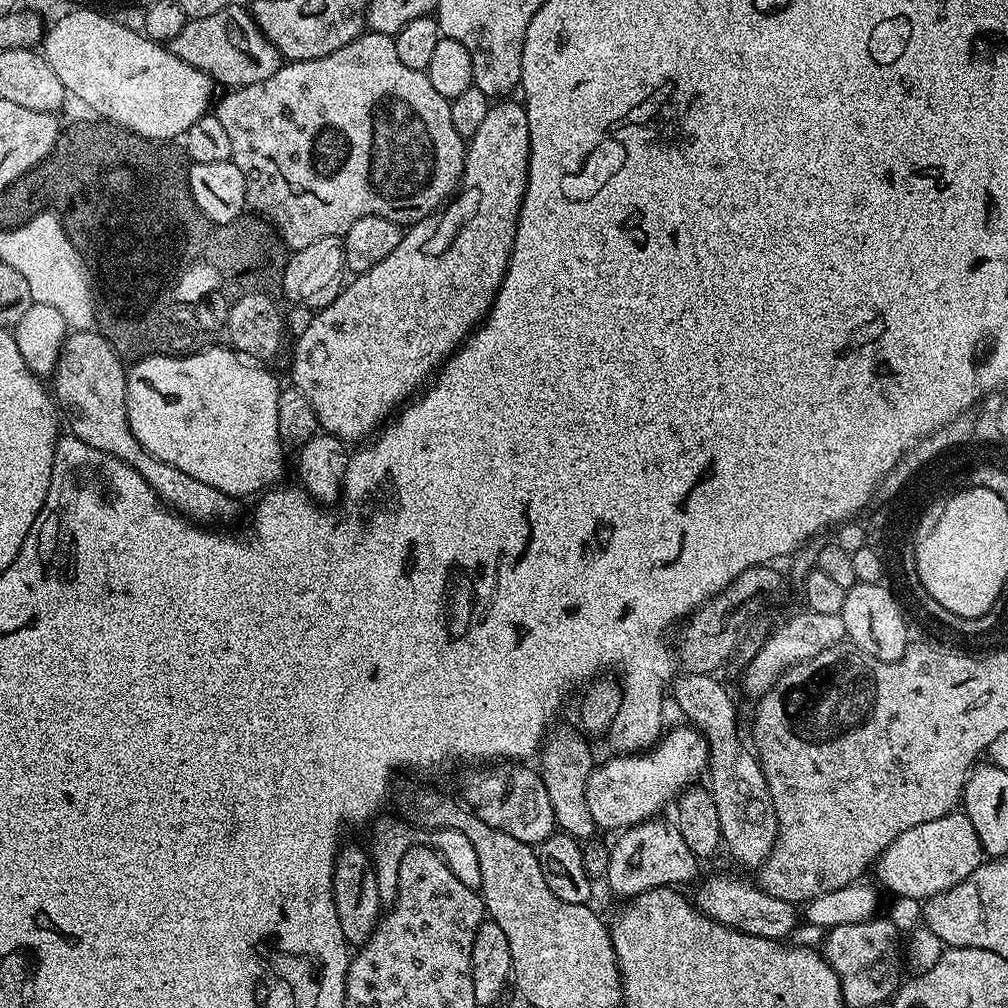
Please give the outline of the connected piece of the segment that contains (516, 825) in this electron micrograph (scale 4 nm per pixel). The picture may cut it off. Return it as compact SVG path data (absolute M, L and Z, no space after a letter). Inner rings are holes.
M504 764L494 770L480 770L470 775L464 782L465 805L475 815L502 830L513 835L520 842L538 846L556 830L556 813L550 804L545 784L535 769L528 769L524 764Z

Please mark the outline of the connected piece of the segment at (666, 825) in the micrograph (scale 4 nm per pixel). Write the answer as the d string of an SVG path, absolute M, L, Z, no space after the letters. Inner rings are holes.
M653 818L644 820L641 824L635 824L633 828L625 828L619 833L620 836L613 844L610 844L608 854L608 874L606 877L606 885L616 896L624 896L623 898L631 898L649 892L655 888L666 888L669 886L684 886L687 880L695 881L696 864L698 858L690 850L690 846L686 846L686 841L682 839L682 834L676 829L675 823L671 819Z

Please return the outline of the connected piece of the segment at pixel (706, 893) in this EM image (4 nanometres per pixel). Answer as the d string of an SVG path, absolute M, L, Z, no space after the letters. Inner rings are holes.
M712 876L709 880L702 880L695 885L697 888L694 903L704 915L717 920L719 924L777 942L787 941L789 939L787 936L795 930L798 908L788 900L774 898L763 892L755 883L747 884L746 881L735 880L732 876Z

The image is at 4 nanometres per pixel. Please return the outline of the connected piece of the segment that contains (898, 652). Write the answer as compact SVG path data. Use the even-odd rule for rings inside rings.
M883 583L856 584L847 589L840 611L847 639L882 662L894 662L902 658L902 654L910 646L910 639L908 640L908 624L904 621L900 605L902 604L897 595Z

